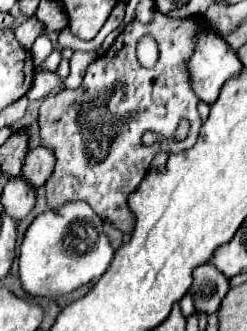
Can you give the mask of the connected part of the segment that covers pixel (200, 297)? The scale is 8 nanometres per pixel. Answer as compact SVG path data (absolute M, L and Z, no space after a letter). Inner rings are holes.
M204 263L192 273L194 281L190 287L190 295L194 293L194 313L212 315L218 311L224 295L230 289L230 279L222 275L212 263Z

